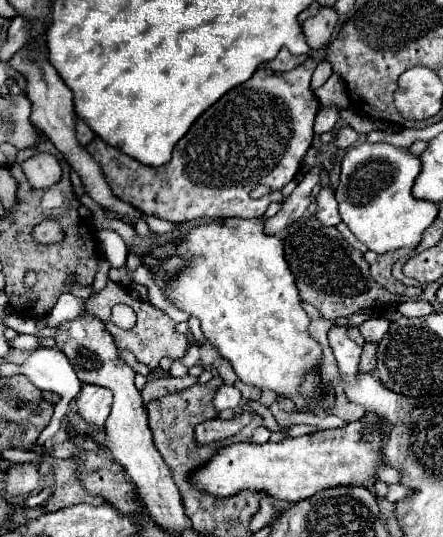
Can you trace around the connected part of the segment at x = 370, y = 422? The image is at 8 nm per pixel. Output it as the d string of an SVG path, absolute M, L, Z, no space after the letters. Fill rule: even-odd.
M366 412L360 420L348 422L342 428L332 428L332 430L320 430L316 434L308 436L298 436L298 438L286 438L282 442L266 442L262 446L258 444L232 444L224 446L216 452L216 456L200 470L194 472L192 482L196 484L198 490L210 492L212 496L232 496L240 490L256 490L256 492L266 492L278 500L286 502L300 502L306 500L320 490L328 488L338 488L338 486L368 486L370 482L374 484L378 480L378 466L384 466L384 440L388 438L388 430L392 426L386 420L380 420L372 412Z

